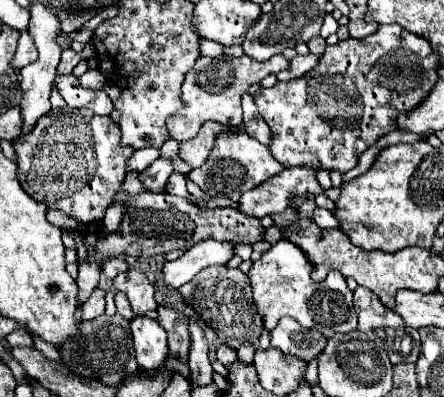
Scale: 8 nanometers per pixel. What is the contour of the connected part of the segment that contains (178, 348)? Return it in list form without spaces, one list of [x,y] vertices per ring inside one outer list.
[[[158,305],[158,323],[168,333],[170,355],[178,355],[178,359],[186,363],[188,361],[188,347],[190,347],[188,317],[172,307]]]

